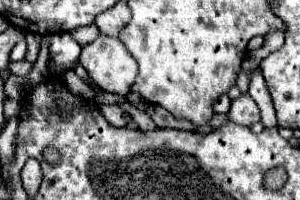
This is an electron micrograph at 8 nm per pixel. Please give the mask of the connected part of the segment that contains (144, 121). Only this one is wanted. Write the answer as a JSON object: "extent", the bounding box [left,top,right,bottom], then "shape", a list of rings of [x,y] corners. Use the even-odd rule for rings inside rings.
{"extent":[134,108,156,130],"shape":[[[134,108],[134,124],[136,124],[136,128],[138,130],[156,130],[156,126],[154,126],[154,122],[150,120],[150,116],[146,114],[146,112],[142,112],[142,110],[138,110],[138,108]]]}

